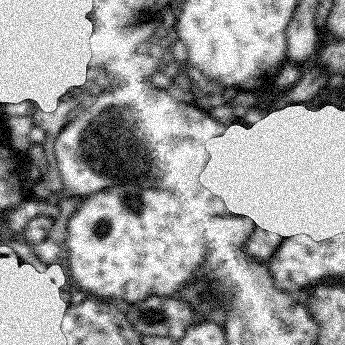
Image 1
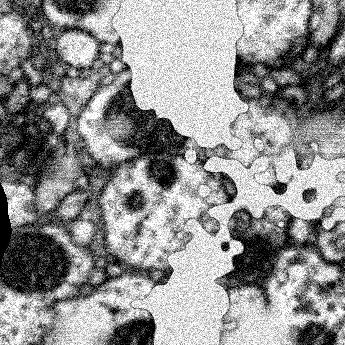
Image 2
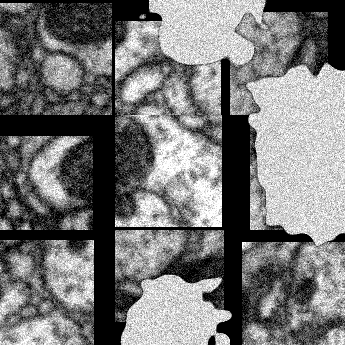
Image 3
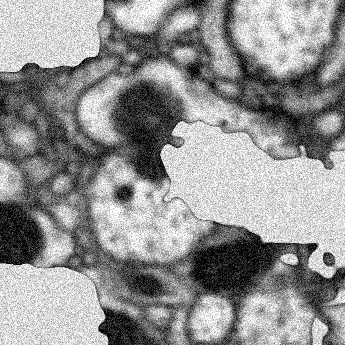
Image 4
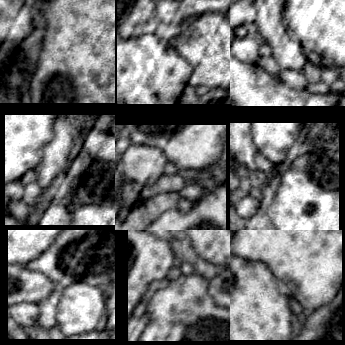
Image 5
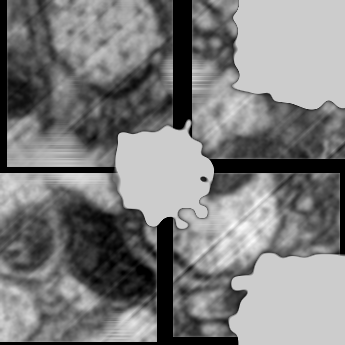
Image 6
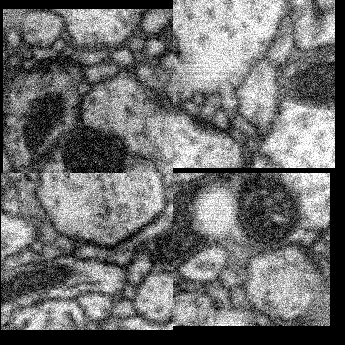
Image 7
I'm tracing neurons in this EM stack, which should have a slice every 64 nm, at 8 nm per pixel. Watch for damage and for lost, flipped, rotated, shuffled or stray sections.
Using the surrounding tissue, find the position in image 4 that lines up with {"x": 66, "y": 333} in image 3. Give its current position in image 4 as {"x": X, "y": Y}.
{"x": 112, "y": 284}

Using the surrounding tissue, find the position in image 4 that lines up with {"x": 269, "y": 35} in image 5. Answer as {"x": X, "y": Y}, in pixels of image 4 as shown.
{"x": 210, "y": 44}

